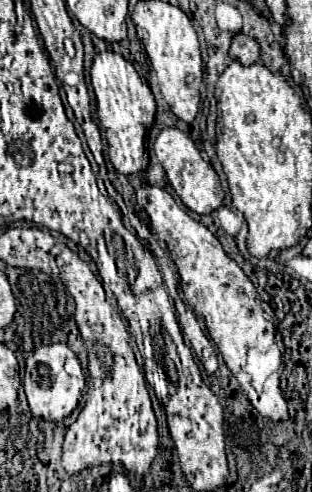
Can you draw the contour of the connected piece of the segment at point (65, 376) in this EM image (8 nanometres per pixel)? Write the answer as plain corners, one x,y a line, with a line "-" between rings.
51,343
37,347
25,361
23,377
27,401
31,413
45,421
61,421
79,405
79,399
85,389
85,373
79,365
77,355
65,343

